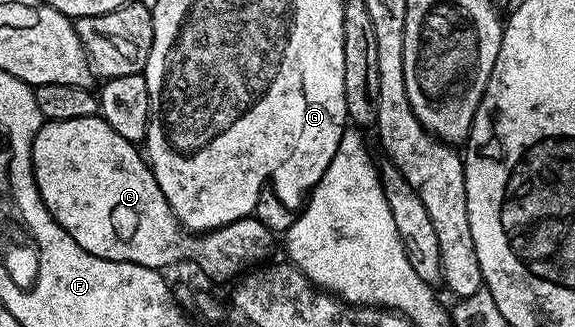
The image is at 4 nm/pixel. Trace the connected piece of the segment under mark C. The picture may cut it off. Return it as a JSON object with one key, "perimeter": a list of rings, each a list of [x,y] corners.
{"perimeter":[[[99,114],[78,117],[74,121],[45,122],[38,137],[34,137],[32,168],[40,199],[54,221],[66,229],[66,233],[70,233],[70,237],[74,237],[74,241],[86,249],[86,253],[94,253],[94,257],[157,269],[165,269],[171,263],[180,263],[183,259],[193,259],[206,278],[211,281],[229,281],[263,264],[272,251],[274,233],[255,217],[239,219],[217,231],[197,235],[185,231],[174,217],[162,189],[158,189],[158,181],[141,148],[126,141],[126,137],[114,133],[114,129],[110,129],[110,125],[106,125]]]}

